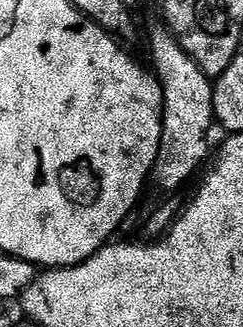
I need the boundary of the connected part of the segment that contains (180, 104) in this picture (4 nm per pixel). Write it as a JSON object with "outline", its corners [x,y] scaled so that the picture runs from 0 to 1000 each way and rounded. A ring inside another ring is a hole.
{"outline":[[[654,80],[617,110],[617,183],[626,217],[667,266],[667,431],[634,498],[626,563],[667,587],[716,587],[728,575],[757,572],[798,535],[811,541],[835,523],[831,498],[864,465],[864,388],[885,388],[889,379],[881,260],[868,235],[848,232],[840,214],[807,202],[807,190],[790,190],[782,168],[737,141],[733,119],[679,83]]]}

